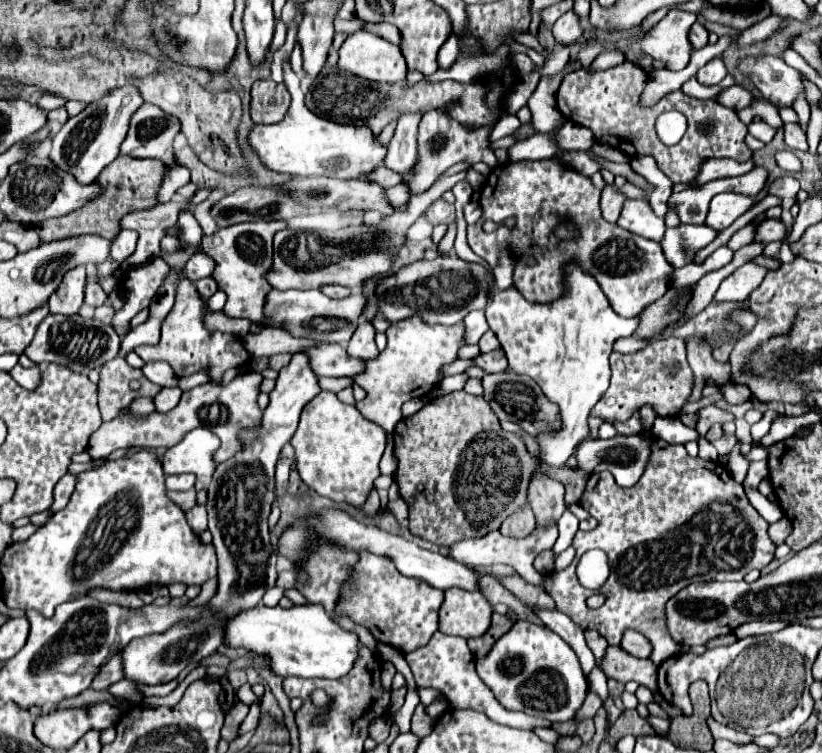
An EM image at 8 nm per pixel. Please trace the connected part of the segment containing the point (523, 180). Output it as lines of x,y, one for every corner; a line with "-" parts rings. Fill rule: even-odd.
548,158
548,160
520,160
520,162
506,162
496,166
490,176
486,178
486,186
482,188
480,206
484,210
482,220
468,226
468,244
470,248
488,260
490,266
498,264
498,248
506,248
514,254
516,268
514,268
514,286
522,292
526,300
532,302
552,302
562,292
562,266
570,260
580,262
600,284
602,292
606,294
610,306
614,312
622,318
634,318
638,316
652,300
658,300
666,294
670,288
674,266
664,260
662,246
654,240
636,236
632,232
626,232
624,228
618,228
616,224
606,222
600,216
600,190
592,186
590,178
576,172
574,168
566,166
562,160
-
514,218
516,224
510,230
504,220
-
490,220
494,224
494,230
484,230
484,222
-
560,222
574,222
580,230
580,236
576,240
558,240
552,230

